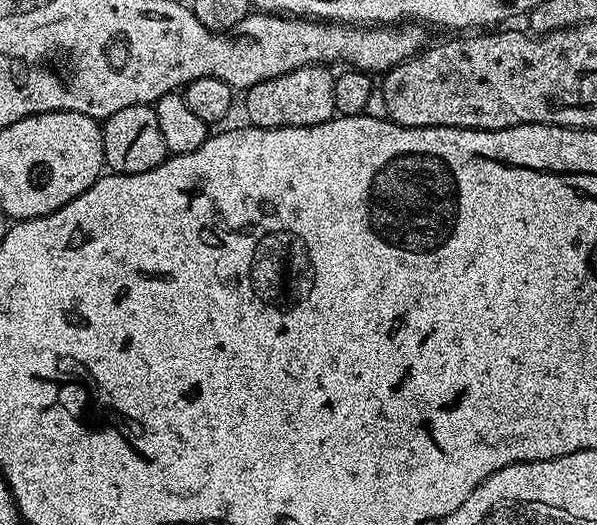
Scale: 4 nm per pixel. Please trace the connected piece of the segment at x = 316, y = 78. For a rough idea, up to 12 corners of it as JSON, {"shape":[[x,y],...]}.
{"shape":[[307,65],[243,94],[249,126],[337,116],[333,70]]}

